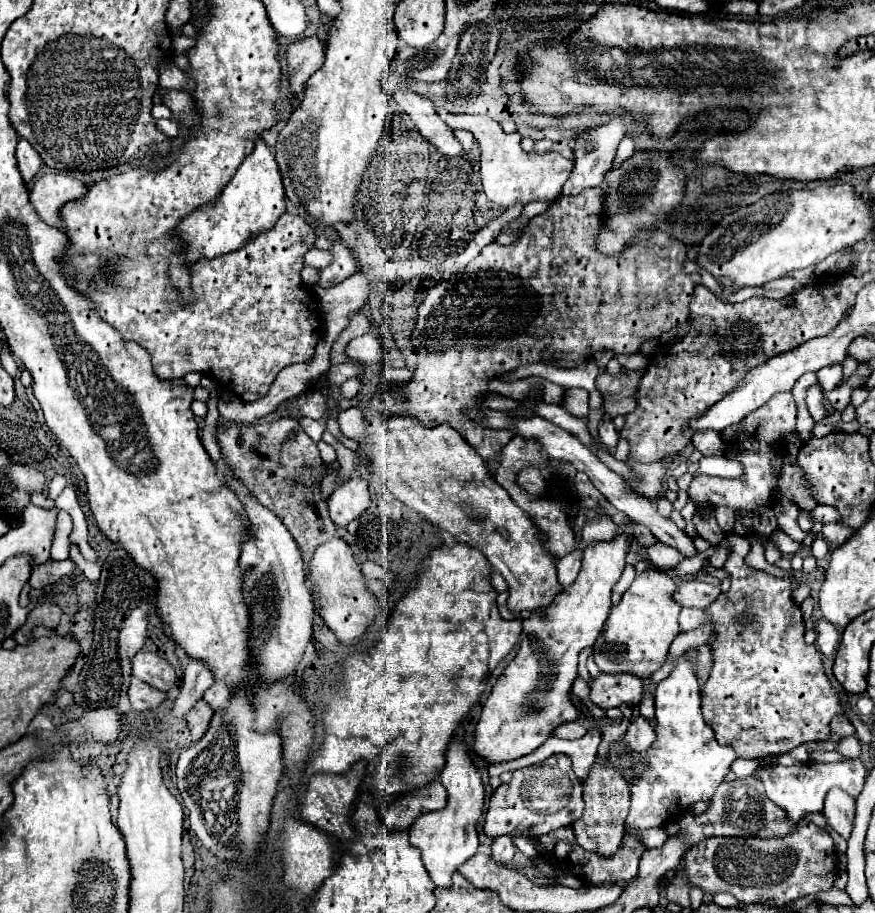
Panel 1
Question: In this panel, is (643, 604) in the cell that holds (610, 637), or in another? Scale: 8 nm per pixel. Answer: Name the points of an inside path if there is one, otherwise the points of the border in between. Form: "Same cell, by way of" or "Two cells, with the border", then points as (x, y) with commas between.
Same cell, by way of (627, 619)

